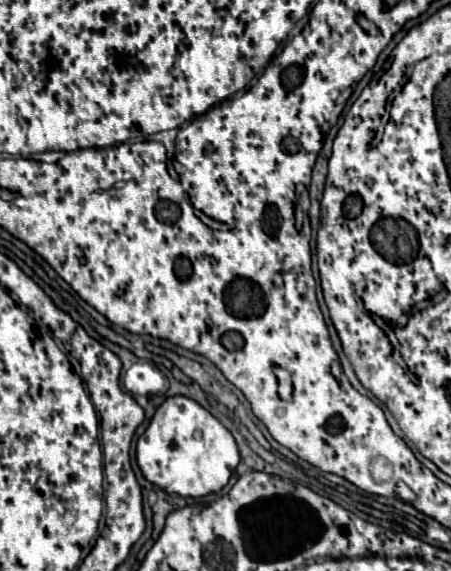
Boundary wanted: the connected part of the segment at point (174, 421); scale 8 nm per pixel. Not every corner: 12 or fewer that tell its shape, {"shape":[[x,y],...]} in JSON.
{"shape":[[167,398],[137,442],[165,492],[219,492],[239,464],[231,432]]}

